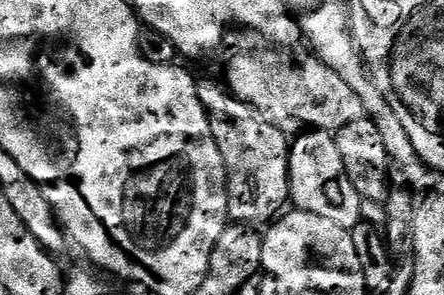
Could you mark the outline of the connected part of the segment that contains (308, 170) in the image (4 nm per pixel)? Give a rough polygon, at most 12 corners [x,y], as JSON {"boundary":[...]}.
{"boundary":[[333,133],[290,147],[293,205],[352,231],[364,203]]}

